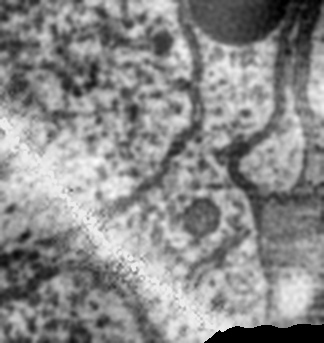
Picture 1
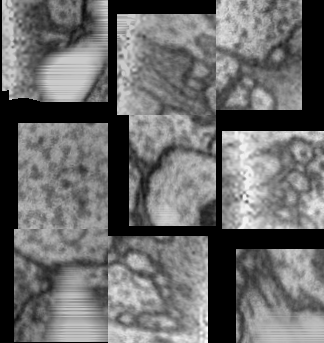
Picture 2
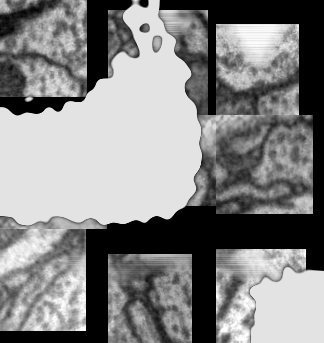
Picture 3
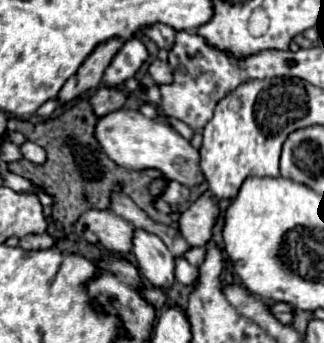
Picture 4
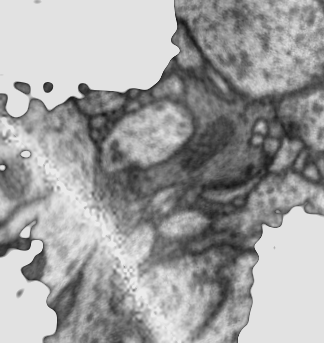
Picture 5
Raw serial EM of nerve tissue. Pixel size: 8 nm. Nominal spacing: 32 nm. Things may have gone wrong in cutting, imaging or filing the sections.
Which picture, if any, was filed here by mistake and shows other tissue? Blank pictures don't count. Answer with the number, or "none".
1

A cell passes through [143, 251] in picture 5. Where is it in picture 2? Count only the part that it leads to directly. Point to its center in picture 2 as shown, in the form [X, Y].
[65, 5]

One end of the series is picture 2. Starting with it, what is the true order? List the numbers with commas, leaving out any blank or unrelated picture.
2, 4, 3, 5

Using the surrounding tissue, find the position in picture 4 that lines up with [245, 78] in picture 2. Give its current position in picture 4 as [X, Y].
[13, 135]

